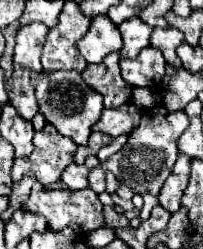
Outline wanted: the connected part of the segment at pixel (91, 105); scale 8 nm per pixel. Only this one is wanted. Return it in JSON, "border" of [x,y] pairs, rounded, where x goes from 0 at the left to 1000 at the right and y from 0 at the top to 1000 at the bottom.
{"border":[[[271,285],[251,301],[153,293],[153,309],[172,325],[172,382],[182,382],[192,438],[222,462],[232,494],[251,494],[300,542],[350,550],[379,582],[429,582],[448,510],[498,470],[507,390],[488,390],[488,373],[448,373],[448,357],[409,341],[399,293],[369,285]]]}

